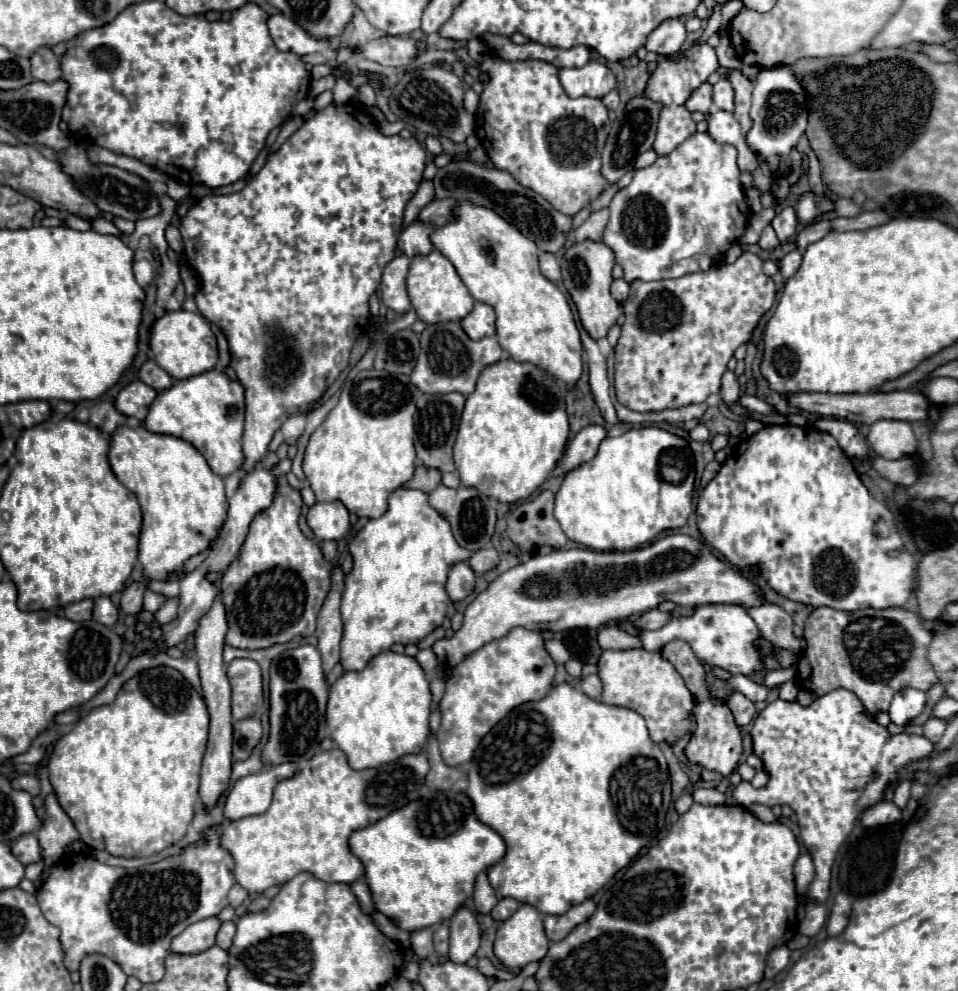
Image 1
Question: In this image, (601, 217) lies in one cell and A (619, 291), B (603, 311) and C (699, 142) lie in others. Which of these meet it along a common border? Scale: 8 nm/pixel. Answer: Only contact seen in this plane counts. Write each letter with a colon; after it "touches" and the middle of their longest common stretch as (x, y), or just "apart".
A: apart
B: touches (589, 239)
C: touches (607, 222)

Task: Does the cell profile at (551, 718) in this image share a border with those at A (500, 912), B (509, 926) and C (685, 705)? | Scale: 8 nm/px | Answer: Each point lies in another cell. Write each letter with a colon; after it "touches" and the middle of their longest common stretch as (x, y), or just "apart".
A: touches (510, 897)
B: touches (533, 906)
C: touches (632, 710)

